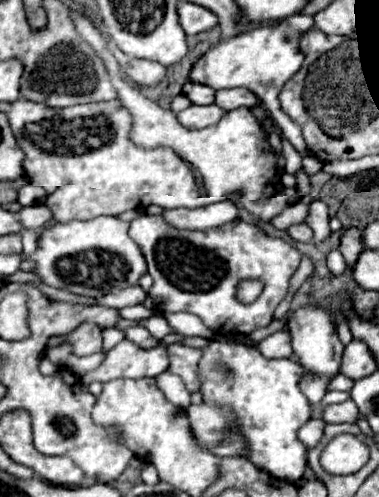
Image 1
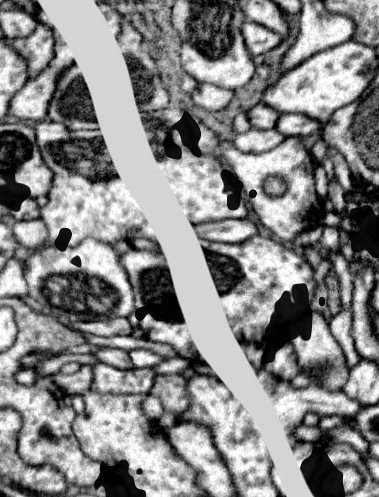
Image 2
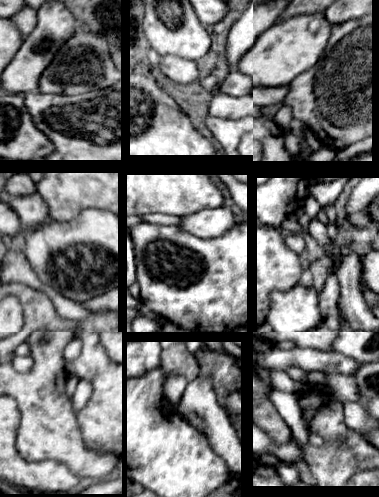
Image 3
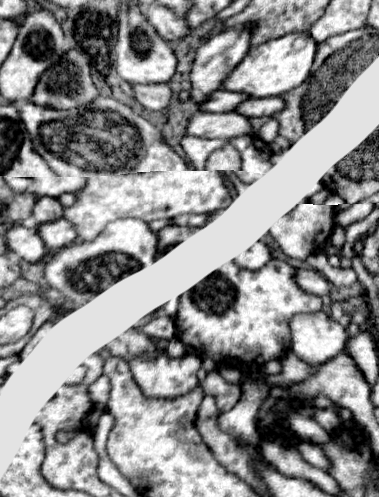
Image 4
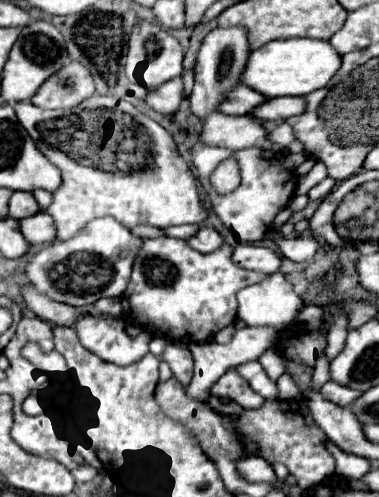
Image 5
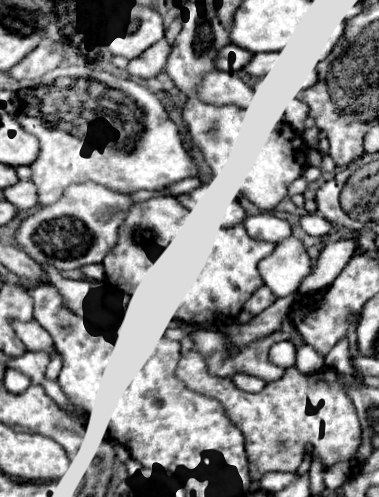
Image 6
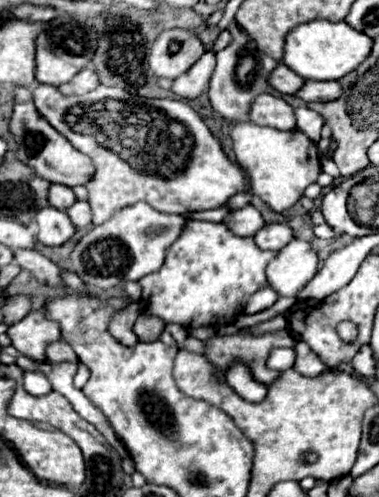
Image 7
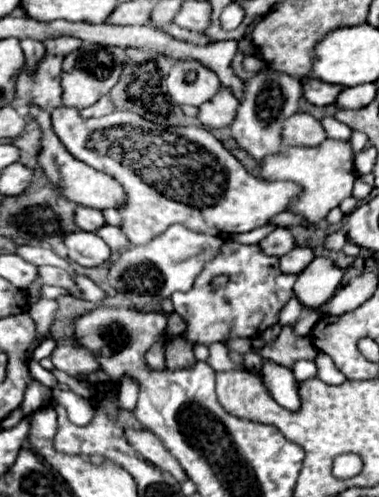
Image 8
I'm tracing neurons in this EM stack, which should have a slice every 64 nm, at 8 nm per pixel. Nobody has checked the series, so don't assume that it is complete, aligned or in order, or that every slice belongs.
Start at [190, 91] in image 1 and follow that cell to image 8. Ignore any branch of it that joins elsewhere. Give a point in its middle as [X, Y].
[316, 93]

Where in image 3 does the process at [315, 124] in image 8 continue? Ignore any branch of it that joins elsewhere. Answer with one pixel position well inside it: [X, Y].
[226, 108]

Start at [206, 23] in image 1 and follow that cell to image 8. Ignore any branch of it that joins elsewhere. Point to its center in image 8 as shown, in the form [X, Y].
[195, 16]

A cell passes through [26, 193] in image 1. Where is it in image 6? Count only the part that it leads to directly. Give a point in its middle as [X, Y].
[0, 176]

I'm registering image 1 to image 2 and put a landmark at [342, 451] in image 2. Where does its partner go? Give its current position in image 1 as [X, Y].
[344, 428]

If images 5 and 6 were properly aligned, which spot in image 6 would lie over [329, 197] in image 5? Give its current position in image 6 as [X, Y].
[338, 178]

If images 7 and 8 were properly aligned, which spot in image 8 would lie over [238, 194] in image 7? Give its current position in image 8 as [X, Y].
[265, 217]

